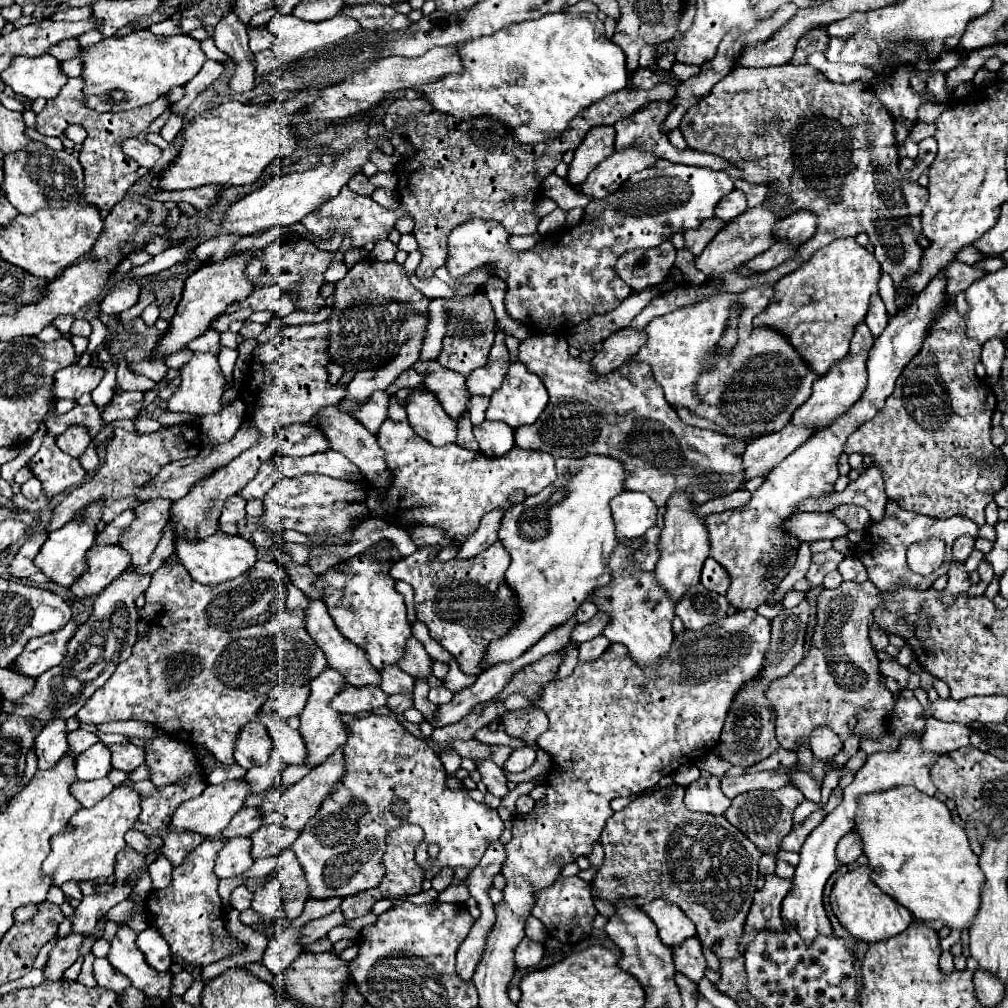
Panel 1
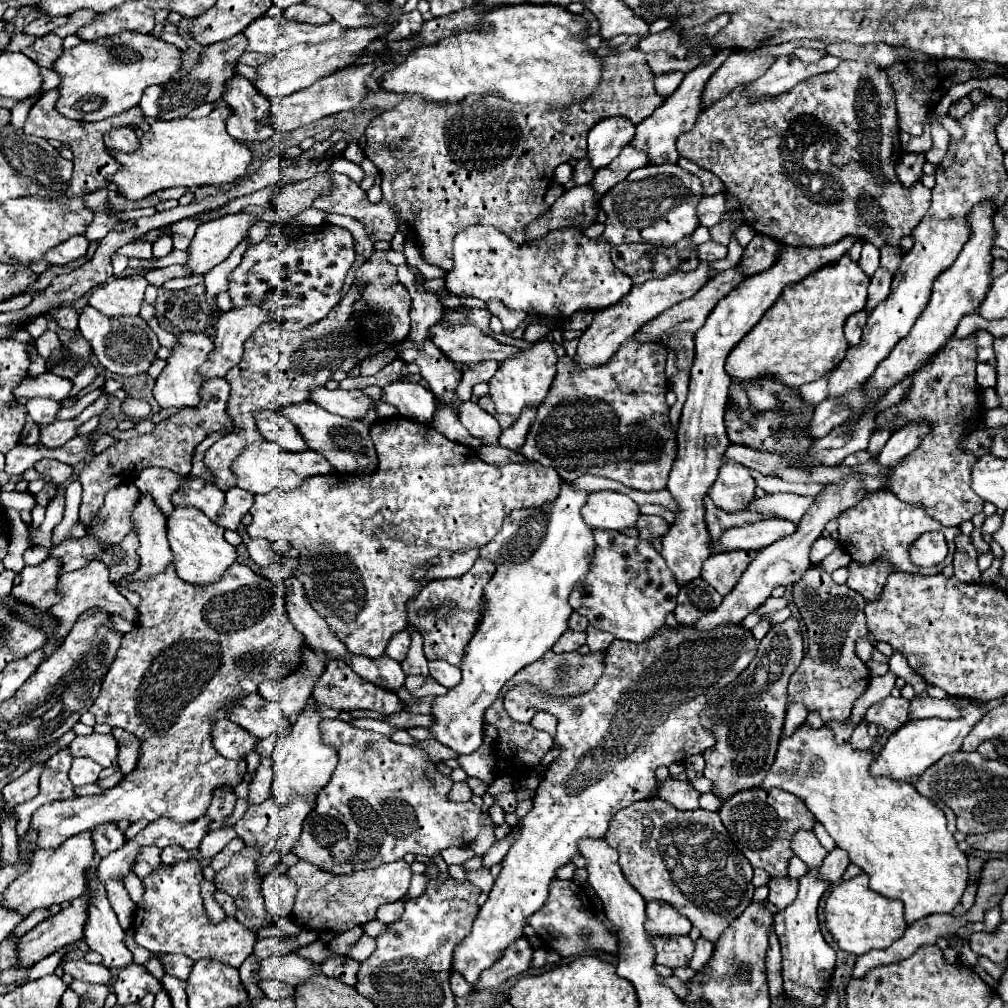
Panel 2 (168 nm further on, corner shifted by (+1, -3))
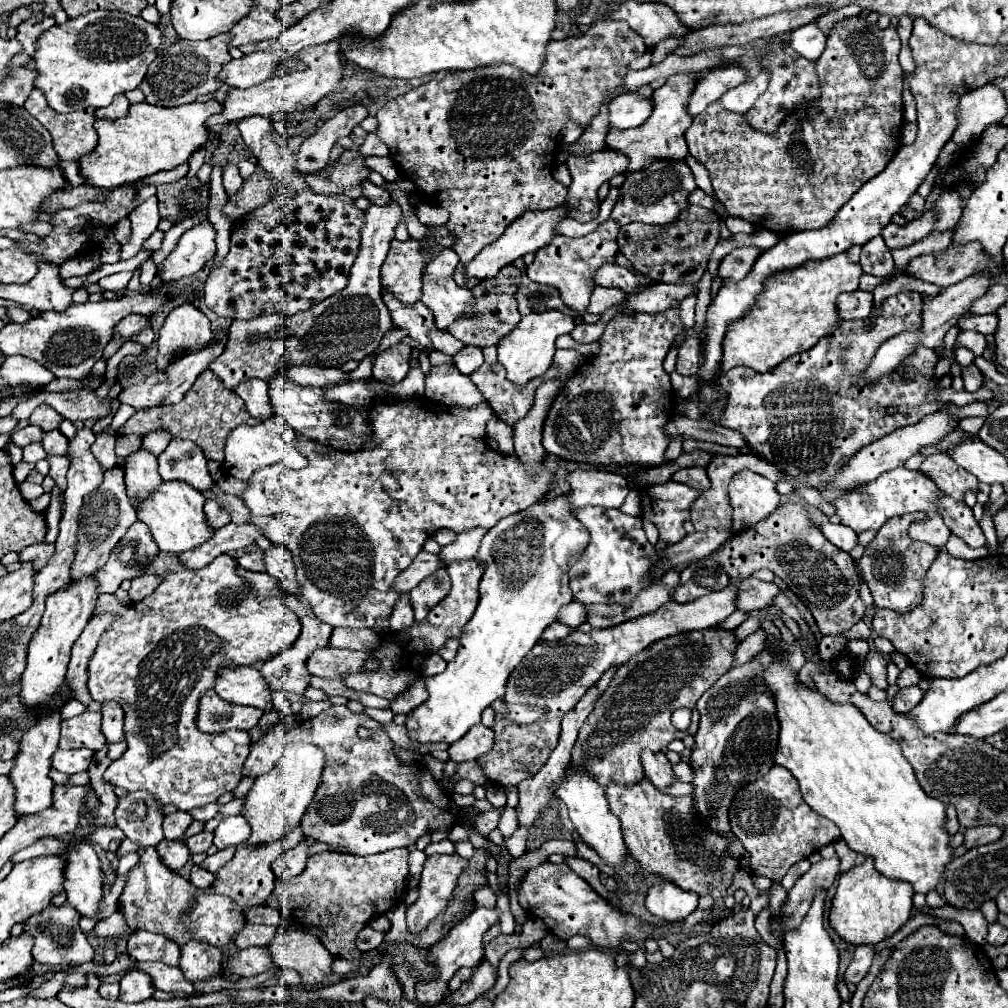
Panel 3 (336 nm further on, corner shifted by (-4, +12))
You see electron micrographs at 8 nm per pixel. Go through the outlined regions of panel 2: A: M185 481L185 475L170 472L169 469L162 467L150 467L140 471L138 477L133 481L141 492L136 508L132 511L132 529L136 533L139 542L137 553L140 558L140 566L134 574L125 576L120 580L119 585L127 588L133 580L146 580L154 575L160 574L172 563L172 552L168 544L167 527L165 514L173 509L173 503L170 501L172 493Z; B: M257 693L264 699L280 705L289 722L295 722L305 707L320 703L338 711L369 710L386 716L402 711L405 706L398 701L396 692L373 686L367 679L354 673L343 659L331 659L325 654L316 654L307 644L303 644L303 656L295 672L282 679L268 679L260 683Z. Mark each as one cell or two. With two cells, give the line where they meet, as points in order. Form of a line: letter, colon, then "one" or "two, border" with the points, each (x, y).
A: two, border (141, 492), (146, 491), (153, 498), (155, 505), (164, 514)
B: two, border (329, 660), (311, 688), (310, 697), (312, 700)

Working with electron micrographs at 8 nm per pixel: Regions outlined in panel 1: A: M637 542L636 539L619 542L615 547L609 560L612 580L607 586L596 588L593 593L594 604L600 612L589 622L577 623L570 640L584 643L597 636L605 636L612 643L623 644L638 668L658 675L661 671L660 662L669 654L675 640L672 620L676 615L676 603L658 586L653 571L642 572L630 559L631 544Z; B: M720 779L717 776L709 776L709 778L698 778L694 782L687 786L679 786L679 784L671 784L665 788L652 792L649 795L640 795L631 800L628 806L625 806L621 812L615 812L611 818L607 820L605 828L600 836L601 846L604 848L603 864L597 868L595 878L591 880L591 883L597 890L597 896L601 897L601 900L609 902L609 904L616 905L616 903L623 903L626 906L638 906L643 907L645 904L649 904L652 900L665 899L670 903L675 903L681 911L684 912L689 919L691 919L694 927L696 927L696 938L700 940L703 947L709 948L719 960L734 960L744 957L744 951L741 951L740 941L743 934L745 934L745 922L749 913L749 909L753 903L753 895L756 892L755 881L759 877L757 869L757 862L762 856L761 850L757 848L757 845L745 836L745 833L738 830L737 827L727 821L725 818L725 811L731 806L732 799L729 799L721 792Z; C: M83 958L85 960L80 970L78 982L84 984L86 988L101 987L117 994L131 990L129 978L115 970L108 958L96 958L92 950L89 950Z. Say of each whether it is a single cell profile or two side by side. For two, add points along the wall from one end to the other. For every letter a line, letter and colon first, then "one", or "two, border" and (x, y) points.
A: two, border (600, 611), (604, 611), (609, 617), (608, 623), (602, 630), (602, 634)
B: two, border (686, 786), (683, 803), (688, 809), (723, 815)
C: two, border (96, 960), (91, 963), (93, 975), (98, 986)

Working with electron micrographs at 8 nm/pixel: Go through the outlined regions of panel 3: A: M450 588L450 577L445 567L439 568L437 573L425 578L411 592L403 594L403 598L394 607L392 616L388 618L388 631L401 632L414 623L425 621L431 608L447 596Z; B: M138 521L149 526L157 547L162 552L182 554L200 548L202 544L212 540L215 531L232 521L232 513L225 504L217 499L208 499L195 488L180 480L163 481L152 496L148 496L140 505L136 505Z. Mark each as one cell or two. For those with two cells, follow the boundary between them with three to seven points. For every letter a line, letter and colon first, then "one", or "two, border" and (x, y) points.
A: two, border (407, 594), (413, 611), (413, 618), (416, 622)
B: two, border (207, 498), (203, 504), (204, 514), (216, 530)

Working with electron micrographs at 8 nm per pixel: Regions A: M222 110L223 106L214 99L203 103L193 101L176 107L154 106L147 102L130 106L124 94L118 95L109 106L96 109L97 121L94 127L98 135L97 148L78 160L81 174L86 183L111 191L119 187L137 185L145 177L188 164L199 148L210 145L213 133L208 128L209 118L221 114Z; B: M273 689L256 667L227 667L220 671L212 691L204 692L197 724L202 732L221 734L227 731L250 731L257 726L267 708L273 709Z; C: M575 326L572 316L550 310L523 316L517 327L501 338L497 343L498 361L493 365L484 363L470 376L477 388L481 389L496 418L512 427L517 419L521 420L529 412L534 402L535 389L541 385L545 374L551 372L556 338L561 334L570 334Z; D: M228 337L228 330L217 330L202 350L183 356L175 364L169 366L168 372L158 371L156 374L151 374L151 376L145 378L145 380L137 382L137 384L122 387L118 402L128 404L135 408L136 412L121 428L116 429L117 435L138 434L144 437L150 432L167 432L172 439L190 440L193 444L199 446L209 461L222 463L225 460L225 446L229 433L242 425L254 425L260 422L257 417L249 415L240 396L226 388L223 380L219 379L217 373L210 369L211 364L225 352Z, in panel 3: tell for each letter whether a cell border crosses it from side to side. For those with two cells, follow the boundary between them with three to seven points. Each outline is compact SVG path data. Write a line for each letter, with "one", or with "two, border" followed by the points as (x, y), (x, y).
A: two, border (130, 106), (128, 113), (119, 119), (97, 119)
B: two, border (214, 689), (223, 699), (231, 703), (259, 707), (263, 710)
C: two, border (498, 361), (504, 370), (505, 377), (515, 386), (523, 386), (534, 378), (542, 378)
D: two, border (209, 369), (205, 369), (196, 378), (176, 403), (161, 404), (136, 411)

